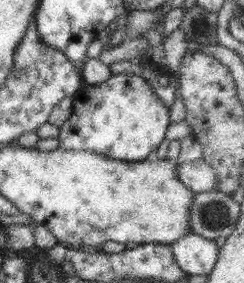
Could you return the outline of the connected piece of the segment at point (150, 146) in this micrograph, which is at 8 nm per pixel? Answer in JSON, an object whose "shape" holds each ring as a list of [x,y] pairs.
{"shape":[[[131,72],[111,75],[100,85],[81,84],[72,97],[73,112],[62,126],[59,126],[60,145],[63,150],[86,150],[118,161],[145,161],[154,158],[155,151],[165,141],[166,130],[170,125],[170,112],[159,96],[154,94],[146,76]]]}

